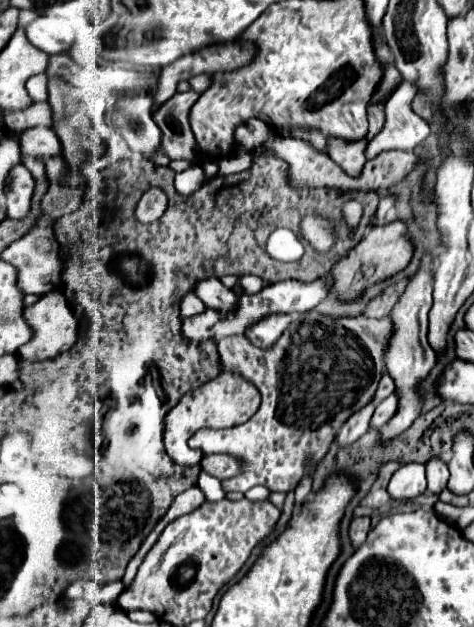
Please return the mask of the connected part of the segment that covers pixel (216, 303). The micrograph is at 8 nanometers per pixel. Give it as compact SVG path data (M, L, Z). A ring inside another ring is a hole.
M203 278L193 292L205 302L205 306L215 310L233 310L233 306L237 306L237 296L225 288L219 278Z

